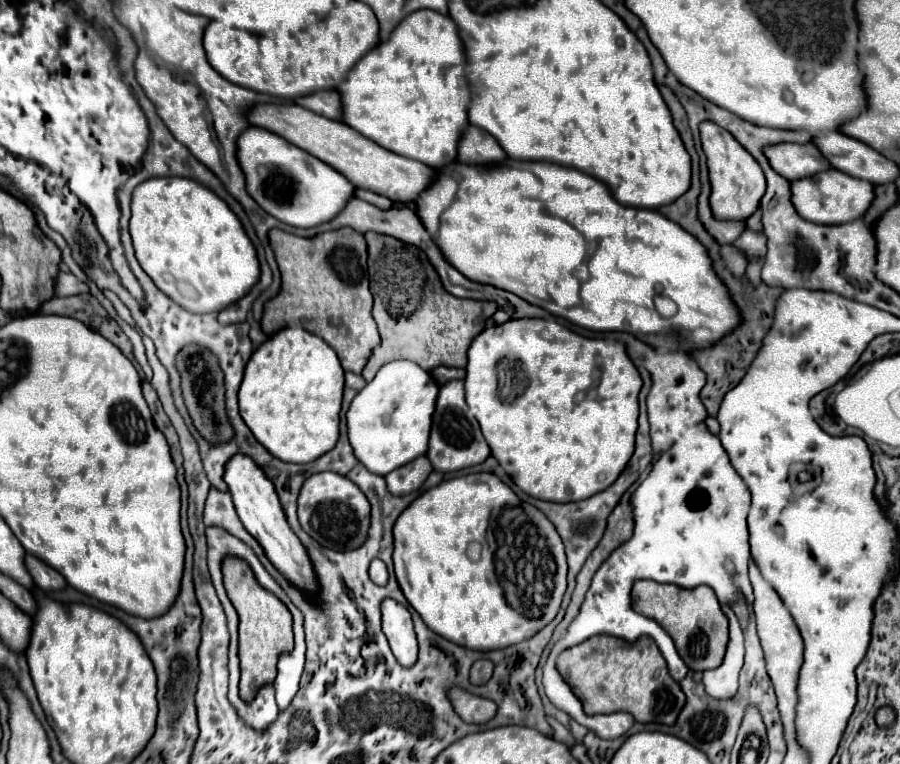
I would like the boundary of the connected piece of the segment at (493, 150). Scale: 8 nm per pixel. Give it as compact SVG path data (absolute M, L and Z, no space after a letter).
M468 125L458 141L458 161L462 163L498 163L506 153L498 141L480 127Z

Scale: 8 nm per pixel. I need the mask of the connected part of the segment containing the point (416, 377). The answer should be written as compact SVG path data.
M386 363L376 373L376 377L362 391L358 391L346 413L348 441L358 461L366 465L366 469L370 469L372 473L384 477L390 471L406 465L408 461L426 455L436 395L436 381L416 363Z

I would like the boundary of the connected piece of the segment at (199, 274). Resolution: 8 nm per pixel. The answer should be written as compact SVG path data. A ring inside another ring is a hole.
M160 177L146 179L142 185L138 185L132 193L130 235L136 259L140 267L148 273L148 277L154 281L154 285L192 313L222 311L230 303L244 297L260 277L260 265L256 259L254 245L246 237L238 217L216 193L210 193L210 189L198 185L194 179ZM195 295L205 296L204 301L198 301Z

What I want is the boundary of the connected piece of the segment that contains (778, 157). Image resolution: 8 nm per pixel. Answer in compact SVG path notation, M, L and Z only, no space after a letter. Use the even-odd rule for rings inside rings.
M782 143L782 145L768 145L764 149L766 159L770 161L772 169L778 171L788 181L804 179L814 173L830 169L830 163L824 155L814 149L814 145L796 145L796 143Z

